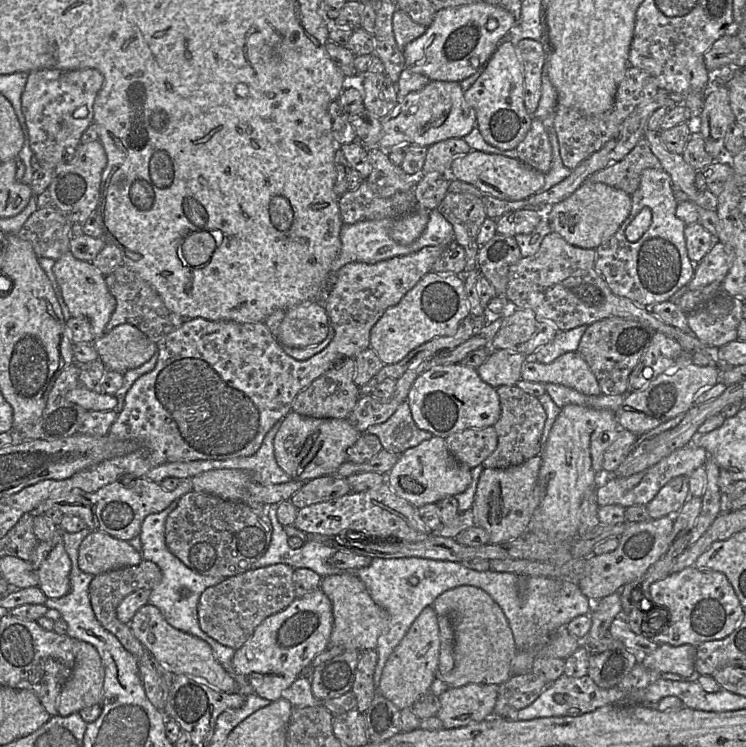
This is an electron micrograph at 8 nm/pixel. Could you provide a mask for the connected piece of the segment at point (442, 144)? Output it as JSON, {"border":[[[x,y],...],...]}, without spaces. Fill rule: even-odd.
{"border":[[[450,138],[437,142],[427,149],[421,175],[431,173],[449,173],[454,158],[471,151],[463,138]]]}

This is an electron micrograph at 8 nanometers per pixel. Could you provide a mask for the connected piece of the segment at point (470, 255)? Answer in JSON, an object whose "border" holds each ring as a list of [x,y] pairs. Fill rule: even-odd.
{"border":[[[447,192],[436,210],[451,223],[455,242],[465,251],[464,274],[477,270],[477,235],[487,217],[482,201],[472,194]]]}

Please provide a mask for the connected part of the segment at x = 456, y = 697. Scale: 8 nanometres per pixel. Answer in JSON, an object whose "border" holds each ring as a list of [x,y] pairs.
{"border":[[[476,683],[449,687],[438,696],[440,708],[436,715],[446,729],[480,722],[492,716],[498,693],[497,684]]]}

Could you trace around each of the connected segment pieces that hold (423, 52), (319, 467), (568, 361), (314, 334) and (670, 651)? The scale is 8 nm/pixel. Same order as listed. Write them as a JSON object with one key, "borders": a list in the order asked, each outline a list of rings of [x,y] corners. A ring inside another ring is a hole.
{"borders":[[[[484,1],[441,9],[424,34],[403,49],[405,68],[423,74],[431,81],[461,82],[485,66],[502,38],[515,30],[516,23],[509,11]],[[489,19],[498,22],[492,31],[486,28]]],[[[290,411],[281,420],[281,426],[273,441],[275,460],[292,480],[303,483],[332,475],[347,461],[347,450],[361,434],[346,419],[312,418]]],[[[578,351],[567,352],[549,364],[527,357],[522,367],[521,379],[561,384],[585,395],[596,396],[602,393],[594,374]]],[[[307,301],[285,310],[277,340],[286,347],[312,347],[322,342],[328,331],[329,317],[323,303]]],[[[661,644],[650,654],[640,658],[640,663],[660,673],[674,673],[689,677],[695,671],[696,647],[690,644],[672,646]]]]}

